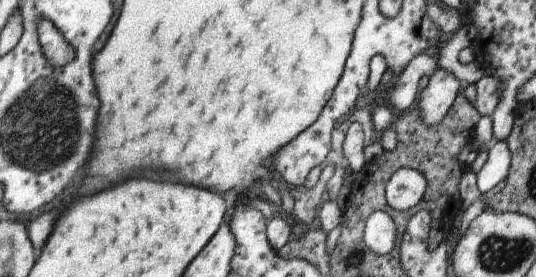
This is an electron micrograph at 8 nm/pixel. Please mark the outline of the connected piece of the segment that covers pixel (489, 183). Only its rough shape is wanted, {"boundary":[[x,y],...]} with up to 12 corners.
{"boundary":[[507,139],[491,144],[476,175],[481,195],[507,179],[511,162]]}

